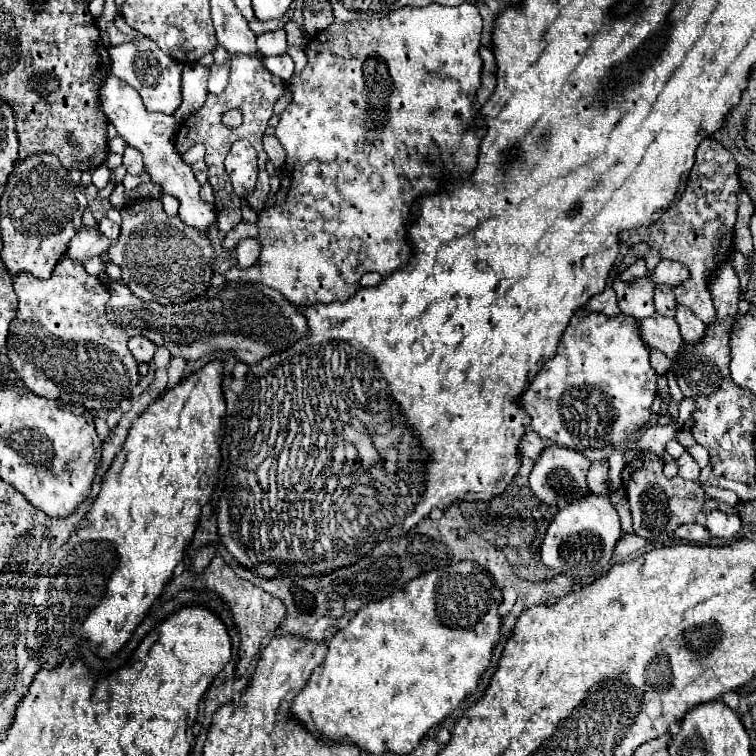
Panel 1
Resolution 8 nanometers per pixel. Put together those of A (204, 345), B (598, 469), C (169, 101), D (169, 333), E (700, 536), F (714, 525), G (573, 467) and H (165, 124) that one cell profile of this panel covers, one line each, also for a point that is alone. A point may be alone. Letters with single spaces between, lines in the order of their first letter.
A D
B
C
E
F
G
H

